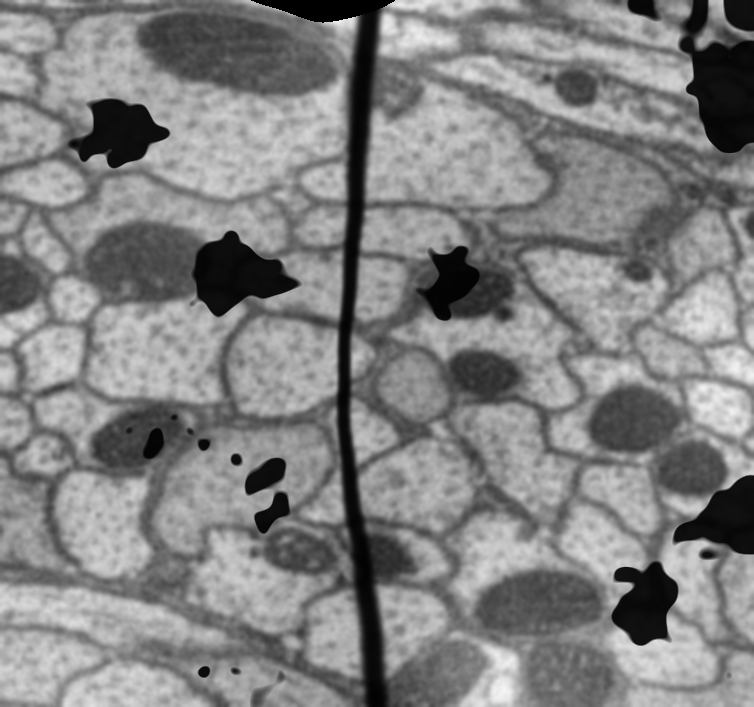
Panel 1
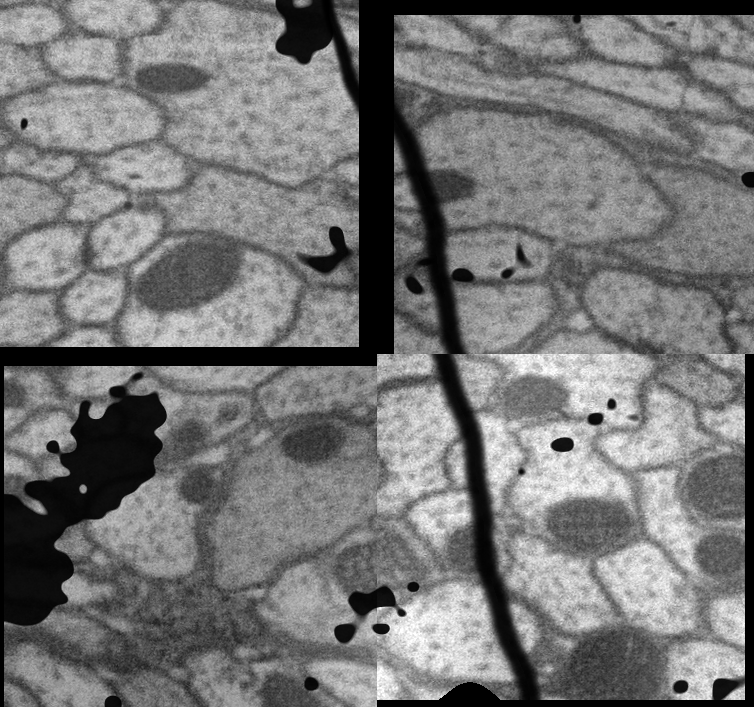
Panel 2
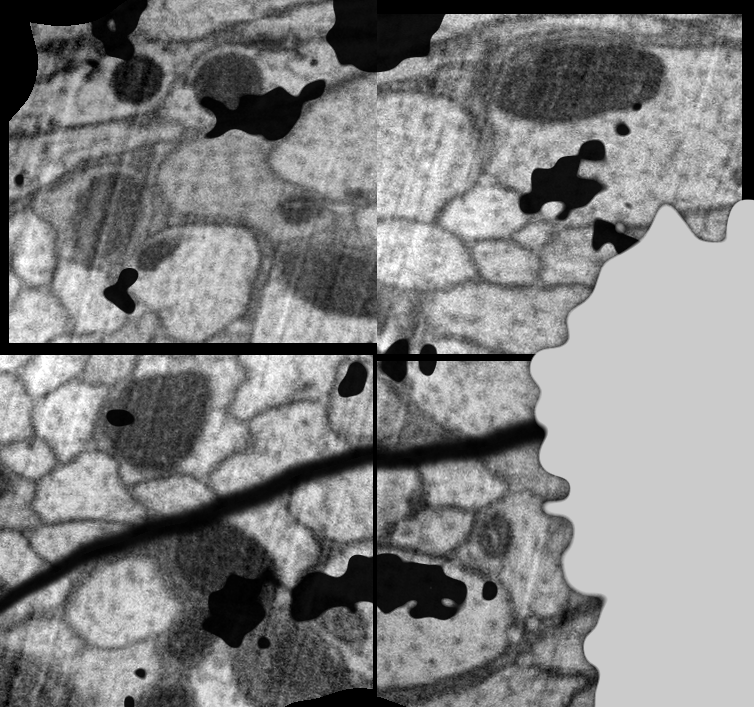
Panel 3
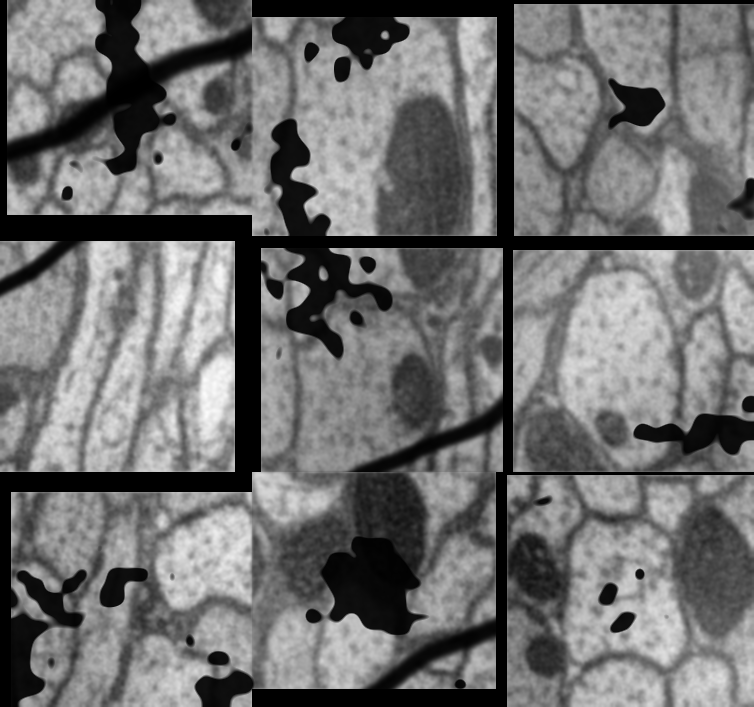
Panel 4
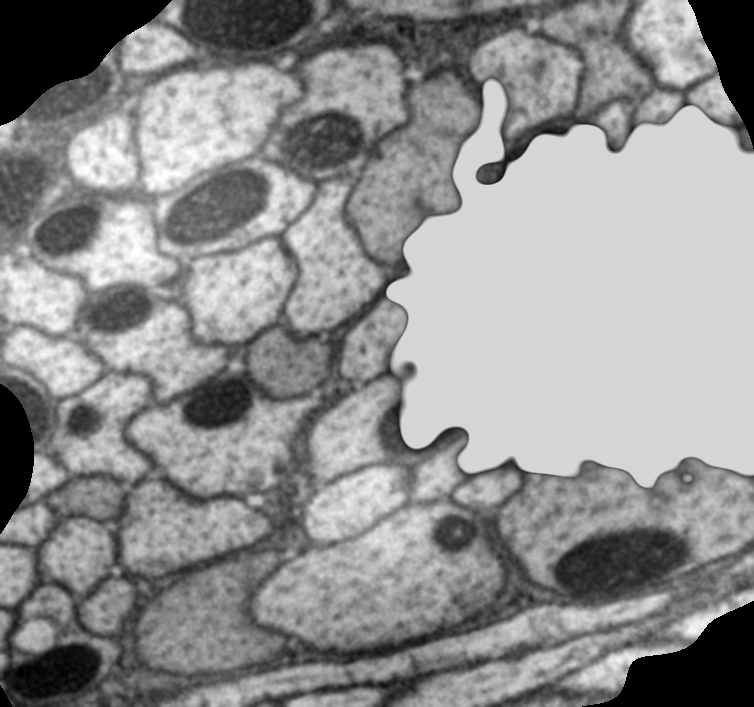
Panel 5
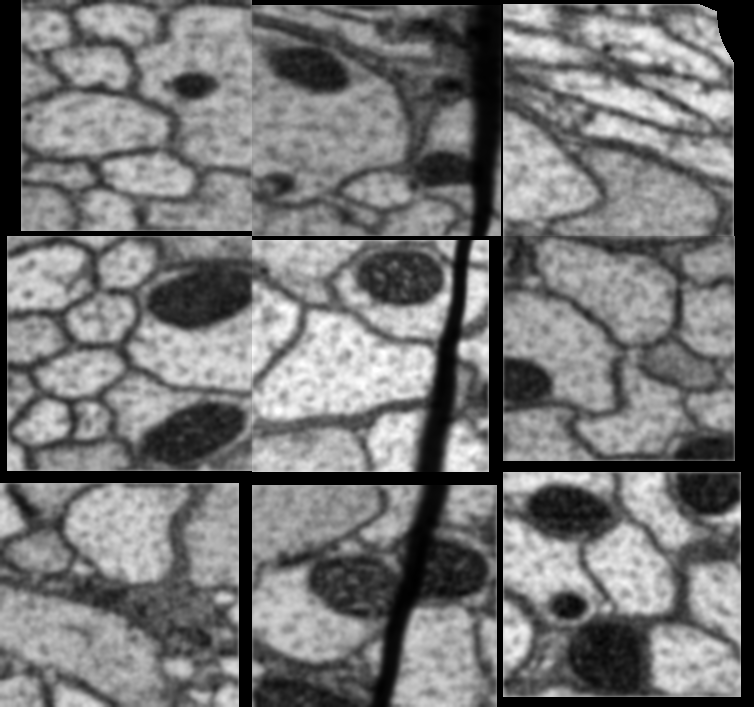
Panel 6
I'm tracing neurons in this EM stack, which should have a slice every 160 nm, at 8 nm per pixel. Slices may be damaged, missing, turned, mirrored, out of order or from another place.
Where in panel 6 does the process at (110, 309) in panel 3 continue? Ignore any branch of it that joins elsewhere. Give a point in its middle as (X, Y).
(717, 324)

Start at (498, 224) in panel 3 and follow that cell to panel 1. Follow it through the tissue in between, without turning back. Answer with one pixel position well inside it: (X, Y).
(334, 182)

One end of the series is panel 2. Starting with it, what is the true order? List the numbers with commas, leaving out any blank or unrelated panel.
2, 6, 5, 1, 4, 3

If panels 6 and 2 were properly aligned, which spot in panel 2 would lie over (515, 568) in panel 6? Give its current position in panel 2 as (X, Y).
(515, 580)

